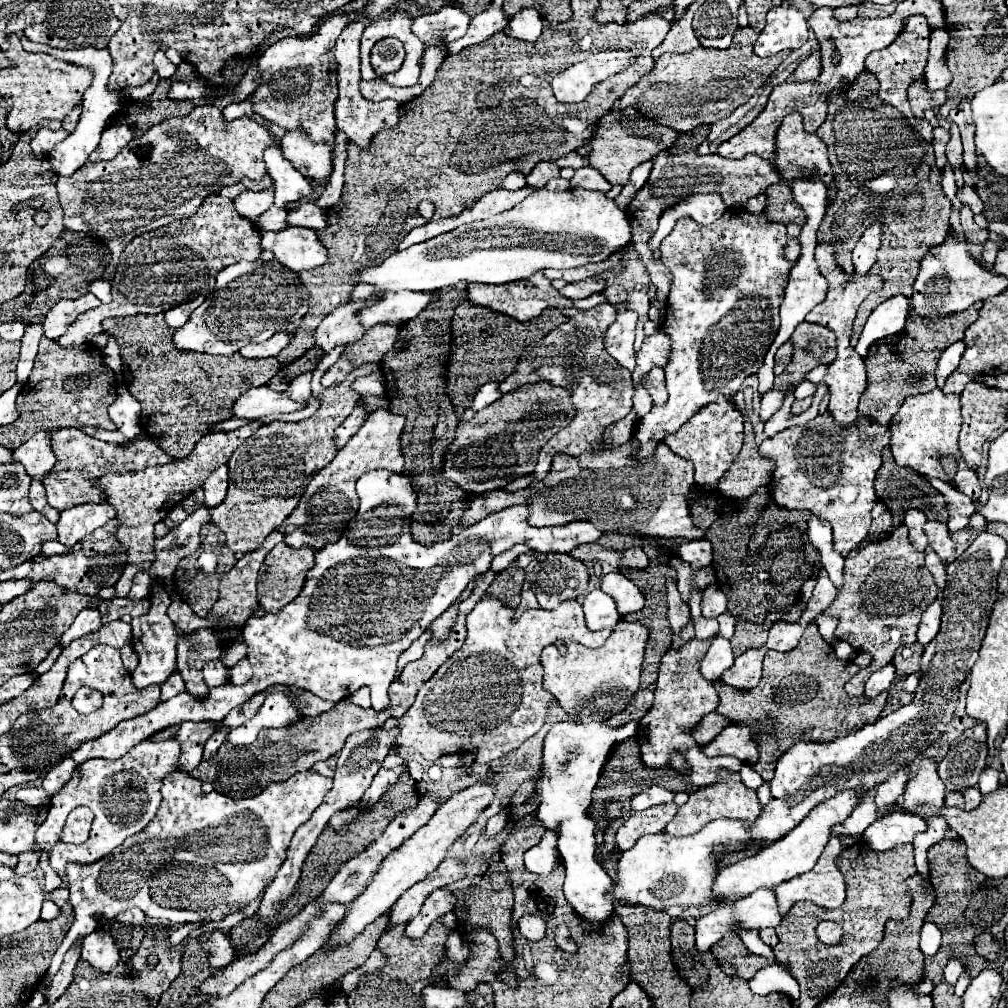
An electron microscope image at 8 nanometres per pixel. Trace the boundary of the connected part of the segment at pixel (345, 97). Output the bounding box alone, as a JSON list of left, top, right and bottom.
[335,20,399,148]

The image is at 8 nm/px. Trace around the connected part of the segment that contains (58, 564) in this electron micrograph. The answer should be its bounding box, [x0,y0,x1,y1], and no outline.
[27,520,127,596]

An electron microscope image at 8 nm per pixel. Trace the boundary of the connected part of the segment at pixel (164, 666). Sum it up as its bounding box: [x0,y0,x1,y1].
[131,584,177,688]

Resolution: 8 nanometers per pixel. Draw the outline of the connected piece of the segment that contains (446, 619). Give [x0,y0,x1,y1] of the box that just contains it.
[431,606,457,642]

